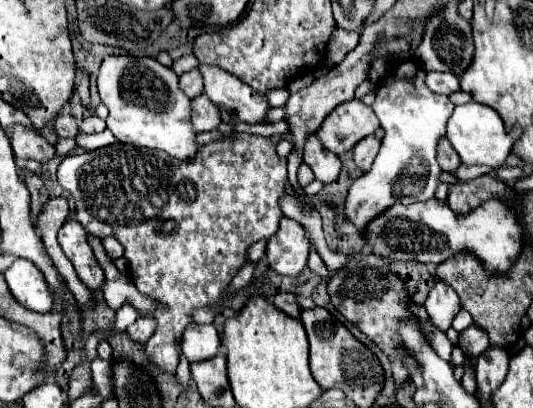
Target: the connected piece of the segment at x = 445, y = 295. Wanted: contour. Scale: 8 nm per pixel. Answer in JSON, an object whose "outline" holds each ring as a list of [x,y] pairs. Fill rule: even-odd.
{"outline":[[[435,281],[433,289],[429,291],[425,309],[427,309],[433,325],[437,325],[441,331],[447,331],[451,327],[455,313],[461,307],[459,307],[459,297],[451,287],[443,281]]]}

